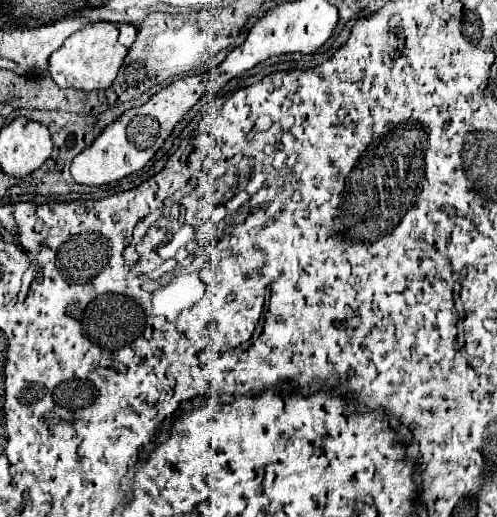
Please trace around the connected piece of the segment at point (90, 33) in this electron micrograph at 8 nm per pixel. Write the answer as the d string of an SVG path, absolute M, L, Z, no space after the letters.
M93 23L83 27L81 31L73 33L73 37L69 37L61 49L57 49L51 57L49 57L49 75L51 79L63 87L63 89L77 89L77 91L93 91L93 89L107 89L111 87L111 83L117 77L117 71L127 55L127 47L123 47L117 41L117 25L113 23Z

